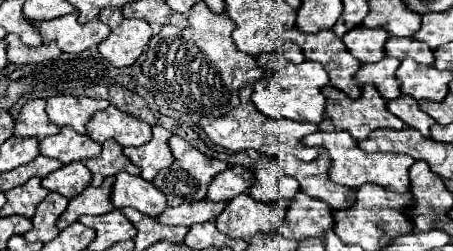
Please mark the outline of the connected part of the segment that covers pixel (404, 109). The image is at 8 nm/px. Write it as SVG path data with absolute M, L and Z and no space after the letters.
M400 95L400 97L392 99L392 101L388 101L386 107L388 107L388 111L392 115L402 119L408 127L418 129L424 137L430 137L430 127L434 125L434 119L418 109L418 101L416 99L412 99L408 95Z

